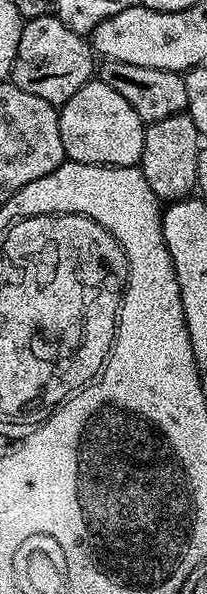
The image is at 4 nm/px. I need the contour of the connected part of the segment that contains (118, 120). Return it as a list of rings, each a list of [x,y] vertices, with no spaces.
[[[91,78],[68,102],[61,105],[60,142],[64,142],[66,160],[81,164],[106,164],[110,168],[132,168],[141,165],[144,150],[146,124],[109,86],[104,86],[96,78]]]

